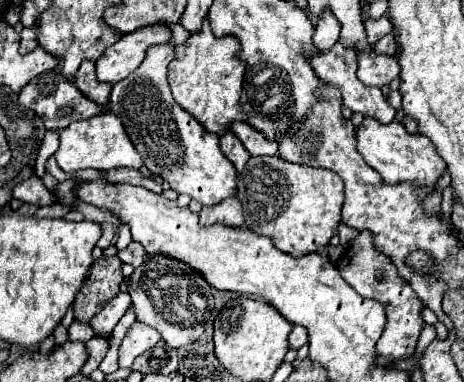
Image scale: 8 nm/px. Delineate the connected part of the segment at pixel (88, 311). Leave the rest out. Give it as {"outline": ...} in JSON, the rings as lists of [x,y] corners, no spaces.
{"outline":[[[101,257],[91,265],[91,275],[85,289],[77,295],[73,303],[75,319],[81,323],[91,323],[91,319],[101,311],[101,303],[109,303],[123,281],[121,273],[123,261],[119,257]]]}

